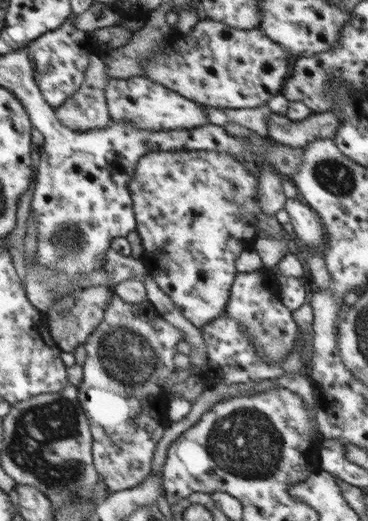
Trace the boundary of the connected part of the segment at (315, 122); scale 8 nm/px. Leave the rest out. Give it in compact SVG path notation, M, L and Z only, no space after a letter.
M314 112L300 121L292 121L286 115L270 114L268 119L268 136L279 143L302 148L316 138L334 138L342 116L336 112Z

